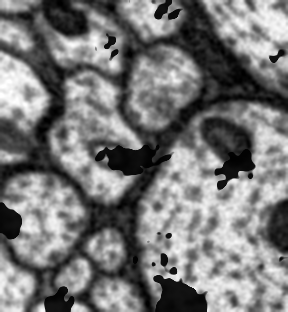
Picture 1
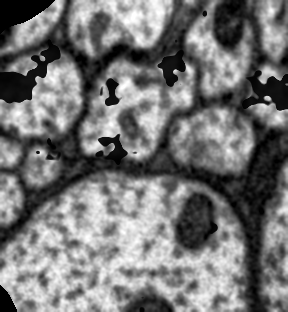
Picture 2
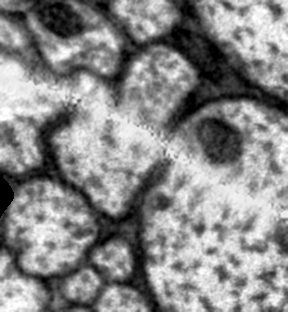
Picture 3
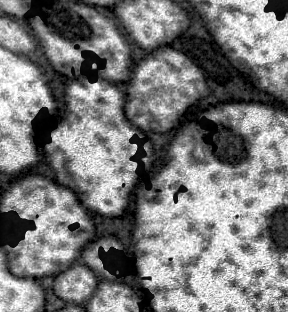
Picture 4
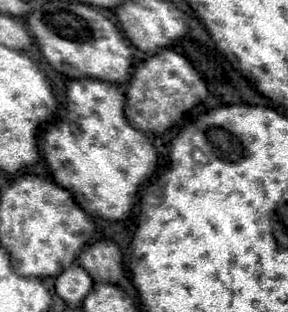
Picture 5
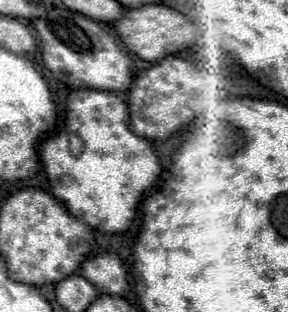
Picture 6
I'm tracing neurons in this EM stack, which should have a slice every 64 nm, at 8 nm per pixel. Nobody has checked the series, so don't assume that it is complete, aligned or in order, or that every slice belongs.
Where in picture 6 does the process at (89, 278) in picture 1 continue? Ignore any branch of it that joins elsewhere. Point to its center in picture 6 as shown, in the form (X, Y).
(74, 296)

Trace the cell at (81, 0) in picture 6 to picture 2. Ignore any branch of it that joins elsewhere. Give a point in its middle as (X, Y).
(273, 38)

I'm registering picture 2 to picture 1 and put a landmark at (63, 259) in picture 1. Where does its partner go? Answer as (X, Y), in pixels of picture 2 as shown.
(15, 132)

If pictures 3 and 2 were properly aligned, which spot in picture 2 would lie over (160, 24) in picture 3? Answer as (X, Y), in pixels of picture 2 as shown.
(269, 117)

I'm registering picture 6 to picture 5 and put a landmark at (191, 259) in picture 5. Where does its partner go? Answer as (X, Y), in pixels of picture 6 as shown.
(191, 268)

